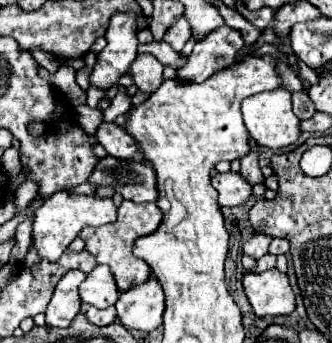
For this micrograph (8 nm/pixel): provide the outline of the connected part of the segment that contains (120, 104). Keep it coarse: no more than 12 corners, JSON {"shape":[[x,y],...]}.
{"shape":[[117,94],[103,112],[103,122],[115,122],[131,108],[131,98]]}

